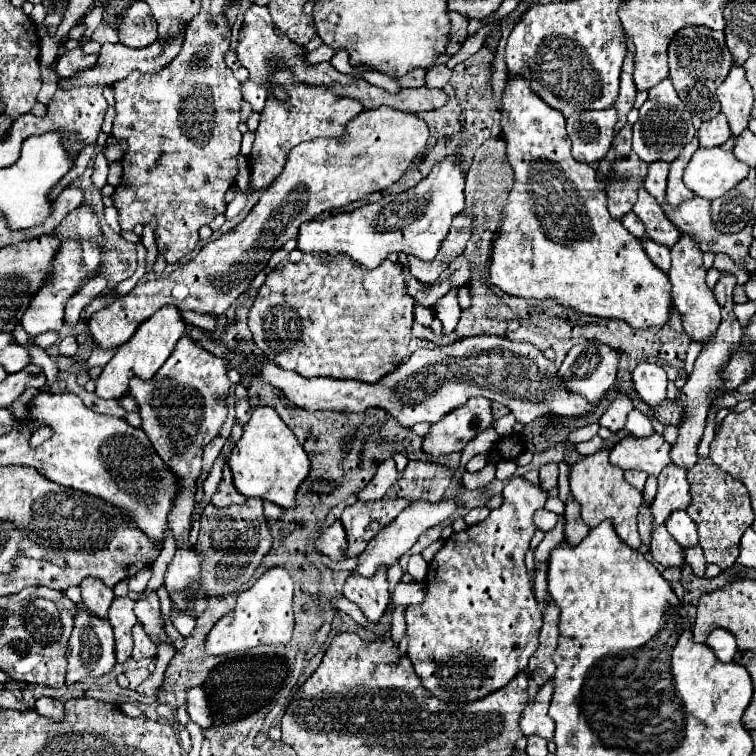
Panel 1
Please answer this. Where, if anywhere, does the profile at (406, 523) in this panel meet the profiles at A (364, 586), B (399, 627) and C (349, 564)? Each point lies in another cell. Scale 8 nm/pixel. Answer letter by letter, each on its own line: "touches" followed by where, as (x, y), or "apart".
A: touches (373, 571)
B: apart
C: touches (357, 564)

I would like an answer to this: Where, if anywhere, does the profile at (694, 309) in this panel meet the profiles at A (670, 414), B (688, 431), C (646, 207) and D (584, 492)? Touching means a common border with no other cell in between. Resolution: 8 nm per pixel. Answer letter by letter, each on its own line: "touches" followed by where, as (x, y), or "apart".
A: apart
B: touches (720, 315)
C: touches (675, 241)
D: apart

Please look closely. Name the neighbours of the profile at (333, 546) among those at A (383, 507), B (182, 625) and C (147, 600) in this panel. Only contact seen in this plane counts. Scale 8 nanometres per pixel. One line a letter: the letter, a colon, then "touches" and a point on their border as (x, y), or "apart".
A: touches (346, 537)
B: apart
C: apart

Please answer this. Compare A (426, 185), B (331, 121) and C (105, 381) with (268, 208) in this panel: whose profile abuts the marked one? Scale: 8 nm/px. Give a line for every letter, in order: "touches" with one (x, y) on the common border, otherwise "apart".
A: touches (302, 224)
B: touches (314, 139)
C: touches (148, 318)

